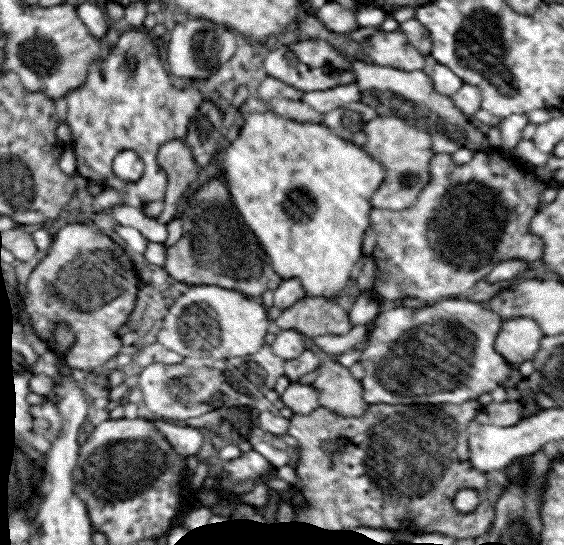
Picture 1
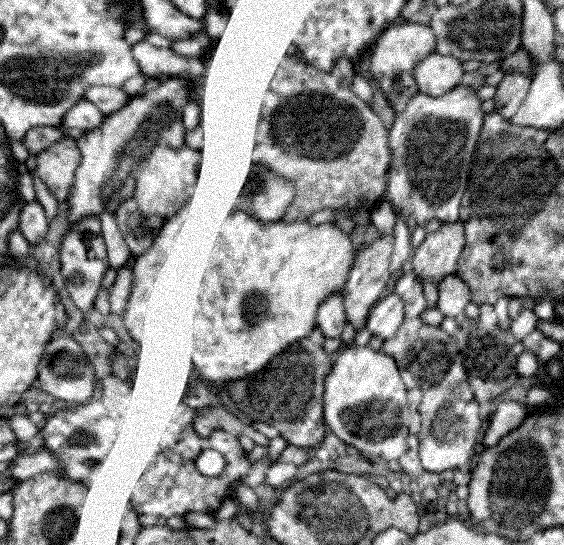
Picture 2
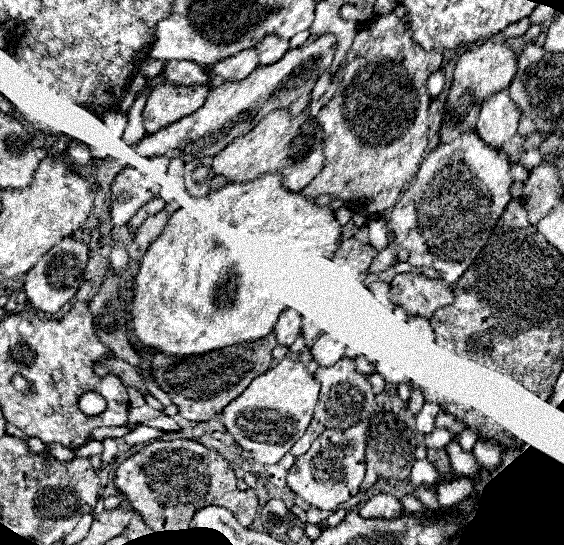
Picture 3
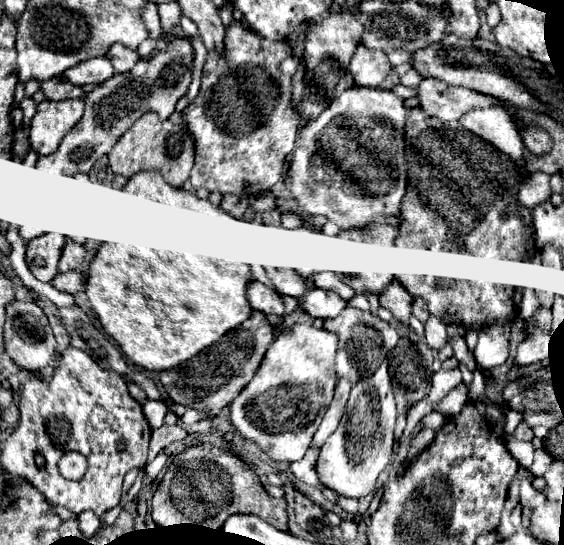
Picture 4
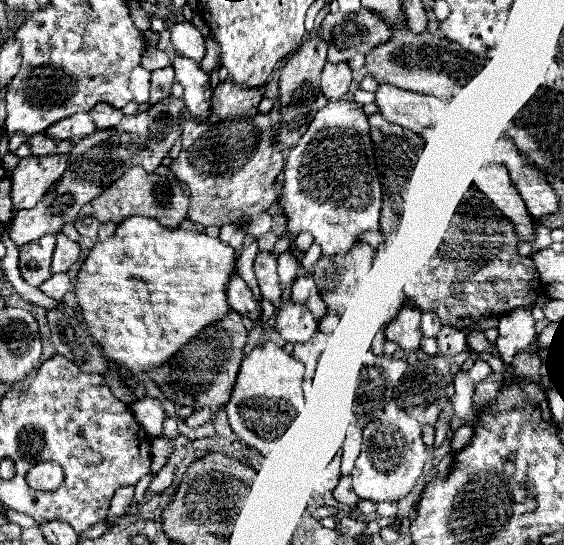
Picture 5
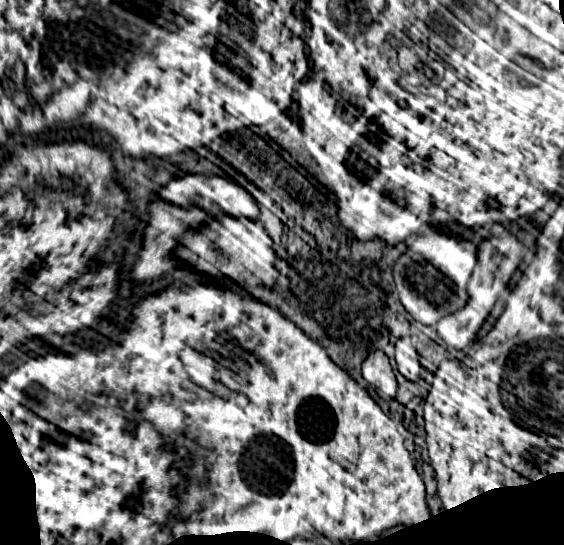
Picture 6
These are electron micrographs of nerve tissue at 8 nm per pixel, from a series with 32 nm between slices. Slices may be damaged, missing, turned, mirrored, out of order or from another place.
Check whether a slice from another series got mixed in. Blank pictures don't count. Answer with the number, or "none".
6

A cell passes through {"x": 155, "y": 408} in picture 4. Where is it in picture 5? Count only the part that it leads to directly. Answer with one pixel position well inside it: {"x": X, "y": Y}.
{"x": 148, "y": 410}

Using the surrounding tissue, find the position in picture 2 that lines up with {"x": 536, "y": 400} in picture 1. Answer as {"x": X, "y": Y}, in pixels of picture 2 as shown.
{"x": 510, "y": 55}

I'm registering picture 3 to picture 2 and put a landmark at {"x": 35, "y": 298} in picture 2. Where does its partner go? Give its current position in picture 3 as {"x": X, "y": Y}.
{"x": 78, "y": 195}

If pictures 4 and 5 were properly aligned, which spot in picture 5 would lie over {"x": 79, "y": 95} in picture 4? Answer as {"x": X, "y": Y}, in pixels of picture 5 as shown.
{"x": 62, "y": 150}

